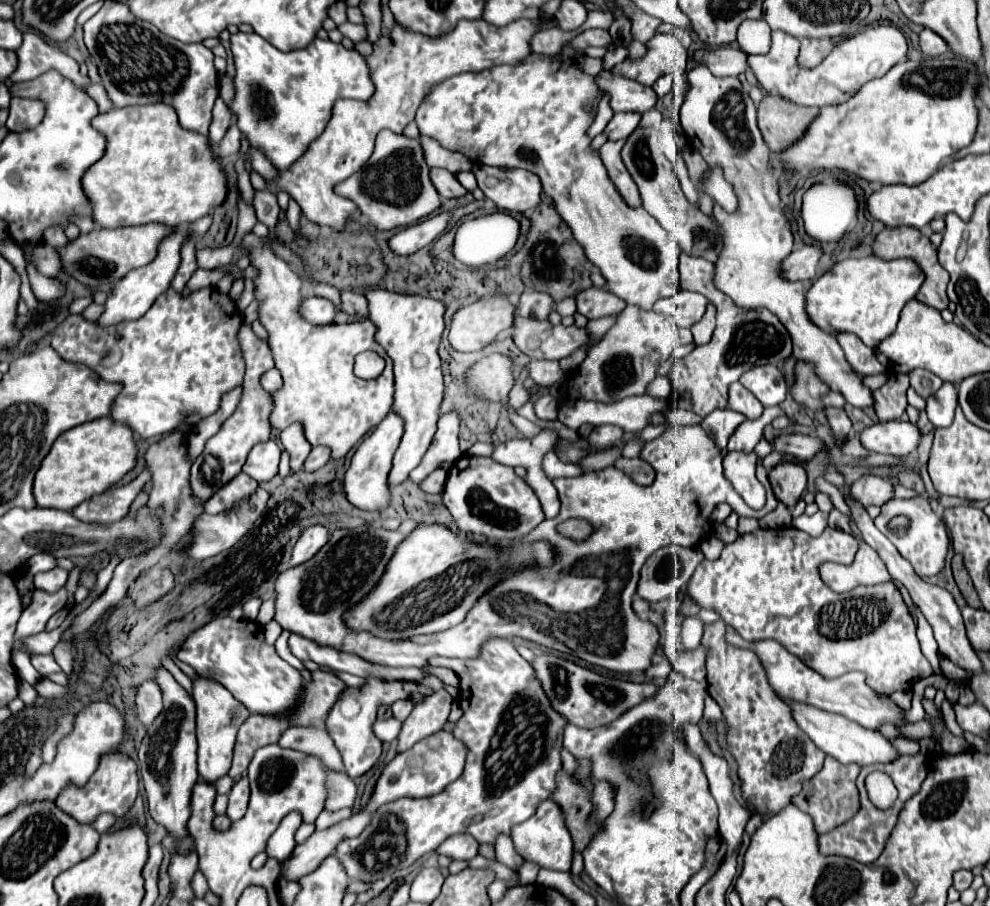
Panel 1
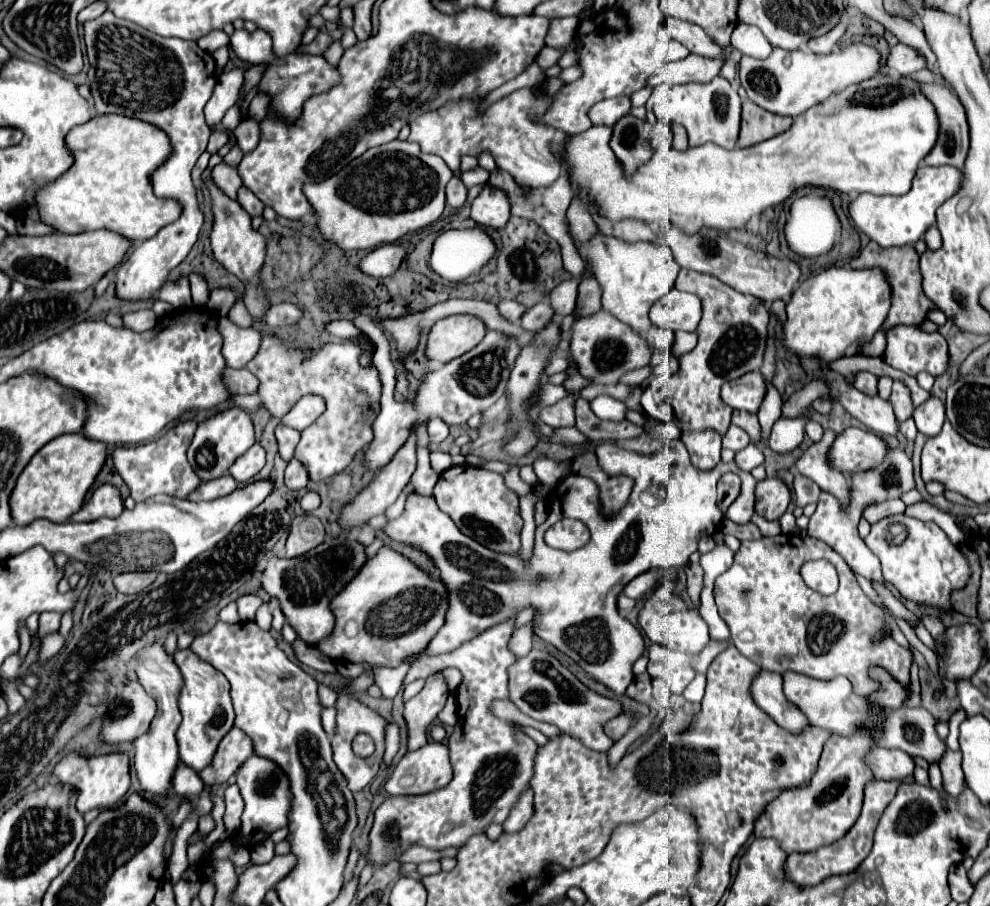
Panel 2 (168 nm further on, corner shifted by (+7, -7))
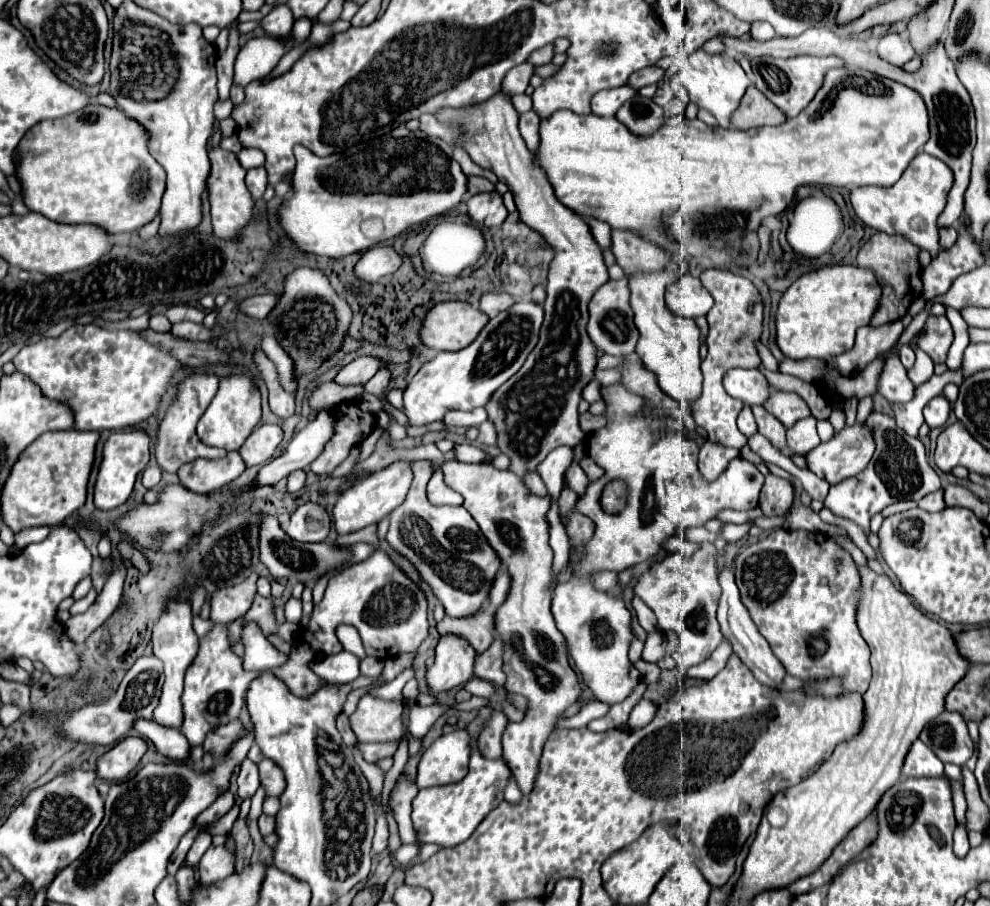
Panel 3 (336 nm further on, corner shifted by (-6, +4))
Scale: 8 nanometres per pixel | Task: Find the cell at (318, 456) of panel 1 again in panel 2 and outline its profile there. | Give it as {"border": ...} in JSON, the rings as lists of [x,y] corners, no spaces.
{"border":[[[296,459],[290,461],[290,465],[286,467],[286,473],[284,473],[284,485],[292,491],[296,489],[304,489],[308,483],[308,473],[304,469],[304,465]]]}

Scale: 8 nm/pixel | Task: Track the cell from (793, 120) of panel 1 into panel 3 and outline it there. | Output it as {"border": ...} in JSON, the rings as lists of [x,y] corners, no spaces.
{"border":[[[751,84],[741,100],[741,106],[733,114],[733,128],[749,130],[759,126],[779,126],[785,120],[787,116]]]}

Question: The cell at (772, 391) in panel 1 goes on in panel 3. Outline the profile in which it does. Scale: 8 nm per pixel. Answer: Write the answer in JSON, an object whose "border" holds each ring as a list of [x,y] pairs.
{"border":[[[733,368],[723,378],[723,386],[729,396],[743,400],[745,404],[765,404],[771,396],[771,384],[761,370]]]}

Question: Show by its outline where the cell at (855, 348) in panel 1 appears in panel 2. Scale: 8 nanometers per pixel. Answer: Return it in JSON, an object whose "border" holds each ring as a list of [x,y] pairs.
{"border":[[[856,373],[854,387],[864,395],[878,395],[878,377],[872,373]]]}

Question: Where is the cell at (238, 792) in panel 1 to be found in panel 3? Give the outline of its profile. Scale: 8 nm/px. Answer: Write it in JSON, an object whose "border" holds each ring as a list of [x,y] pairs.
{"border":[[[243,760],[241,762],[241,770],[239,770],[239,776],[237,776],[237,796],[241,800],[247,800],[247,798],[253,798],[253,794],[257,792],[259,788],[259,772],[257,772],[257,764],[253,764],[251,760]]]}

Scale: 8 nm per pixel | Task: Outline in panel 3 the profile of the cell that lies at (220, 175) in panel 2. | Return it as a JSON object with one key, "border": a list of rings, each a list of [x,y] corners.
{"border":[[[243,148],[239,154],[239,164],[245,168],[245,170],[251,170],[251,168],[259,168],[263,166],[265,162],[265,154],[261,150],[251,150],[251,148]]]}

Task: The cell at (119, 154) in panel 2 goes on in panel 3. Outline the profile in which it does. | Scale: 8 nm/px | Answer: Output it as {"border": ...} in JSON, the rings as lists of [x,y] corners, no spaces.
{"border":[[[89,104],[69,118],[45,120],[29,130],[19,146],[17,178],[23,186],[23,202],[49,220],[63,224],[101,224],[109,234],[135,232],[149,224],[161,208],[165,172],[149,154],[149,132],[119,108]]]}

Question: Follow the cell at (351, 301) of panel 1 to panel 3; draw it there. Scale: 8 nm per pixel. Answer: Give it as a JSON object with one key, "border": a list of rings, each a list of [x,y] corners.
{"border":[[[517,302],[509,310],[497,314],[487,322],[487,326],[481,330],[475,342],[471,342],[467,348],[459,352],[439,352],[431,362],[425,362],[419,372],[413,376],[409,386],[403,392],[403,414],[407,416],[409,426],[423,426],[431,424],[435,420],[443,420],[447,410],[473,410],[477,406],[485,406],[493,392],[507,382],[527,360],[529,352],[535,348],[539,340],[539,328],[543,322],[543,308],[535,302]]]}

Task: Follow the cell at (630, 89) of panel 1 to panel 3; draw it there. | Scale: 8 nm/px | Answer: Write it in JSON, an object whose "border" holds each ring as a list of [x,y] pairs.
{"border":[[[629,84],[621,86],[621,88],[611,88],[611,90],[601,90],[599,94],[593,96],[591,102],[591,110],[597,116],[615,116],[617,110],[637,94],[637,90]]]}

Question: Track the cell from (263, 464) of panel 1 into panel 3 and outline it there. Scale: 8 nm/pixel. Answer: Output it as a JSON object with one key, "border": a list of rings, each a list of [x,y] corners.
{"border":[[[265,424],[253,430],[251,438],[245,440],[239,454],[247,466],[259,466],[273,458],[281,440],[283,440],[283,430],[275,424]]]}

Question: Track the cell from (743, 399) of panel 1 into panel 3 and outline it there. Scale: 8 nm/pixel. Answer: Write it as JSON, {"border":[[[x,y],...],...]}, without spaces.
{"border":[[[751,406],[751,410],[753,410],[753,414],[755,414],[759,432],[761,432],[773,446],[777,446],[779,450],[787,450],[787,444],[785,444],[785,426],[783,426],[773,414],[769,414],[763,406]]]}

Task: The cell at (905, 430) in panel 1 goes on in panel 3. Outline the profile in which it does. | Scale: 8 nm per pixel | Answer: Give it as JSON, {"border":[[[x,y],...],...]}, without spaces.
{"border":[[[853,424],[853,426],[845,426],[843,430],[839,430],[829,442],[821,442],[805,458],[807,458],[811,472],[815,472],[819,478],[827,480],[829,484],[835,484],[835,482],[841,482],[843,478],[859,474],[869,464],[873,452],[875,452],[873,430],[865,424]]]}

